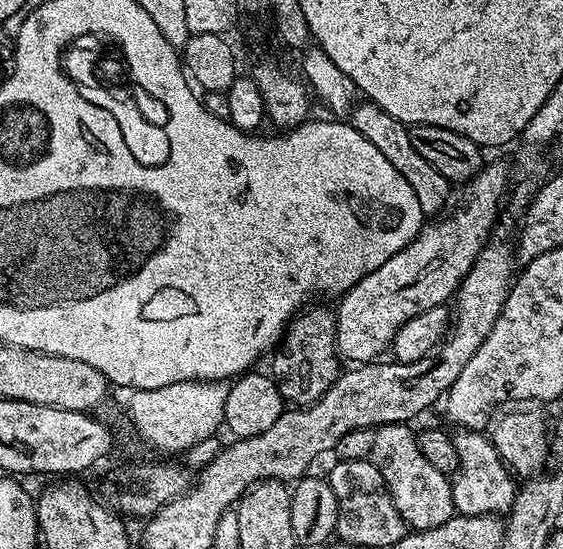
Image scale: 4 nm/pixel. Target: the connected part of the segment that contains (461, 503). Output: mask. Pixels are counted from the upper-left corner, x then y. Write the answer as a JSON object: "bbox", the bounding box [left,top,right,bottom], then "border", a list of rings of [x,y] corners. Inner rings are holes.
{"bbox":[451,428,519,516],"border":[[[464,428],[458,429],[456,433],[452,435],[453,447],[457,453],[457,469],[451,478],[454,511],[467,516],[501,516],[504,515],[504,510],[505,513],[512,511],[519,486],[509,467],[501,461],[499,452],[493,447],[492,437],[479,430]]]}

